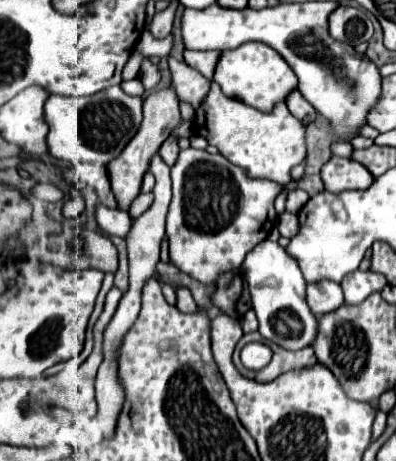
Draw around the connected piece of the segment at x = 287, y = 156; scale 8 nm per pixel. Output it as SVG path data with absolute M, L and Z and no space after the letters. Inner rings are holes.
M211 82L207 96L203 98L201 106L196 110L194 123L197 132L205 137L211 146L217 146L219 152L227 160L231 160L235 166L247 168L249 174L257 176L257 178L269 178L269 180L275 180L279 184L287 184L291 180L291 176L289 176L291 168L301 164L305 158L305 126L299 124L299 120L295 120L295 116L291 116L291 112L287 110L285 104L277 104L273 112L263 114L263 112L243 104L243 102L227 98L219 90L217 82Z

